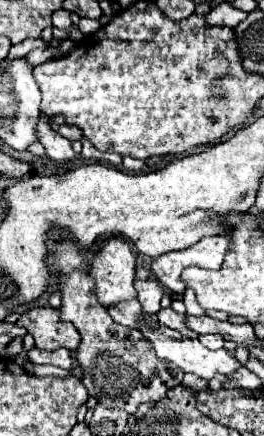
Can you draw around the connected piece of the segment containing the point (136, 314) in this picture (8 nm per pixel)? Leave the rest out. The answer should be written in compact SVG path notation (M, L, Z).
M129 300L129 302L121 302L117 308L109 308L109 314L115 322L129 326L129 328L137 328L139 326L137 320L143 320L143 324L155 324L155 328L157 328L159 326L157 316L145 316L141 310L143 308L137 300Z

